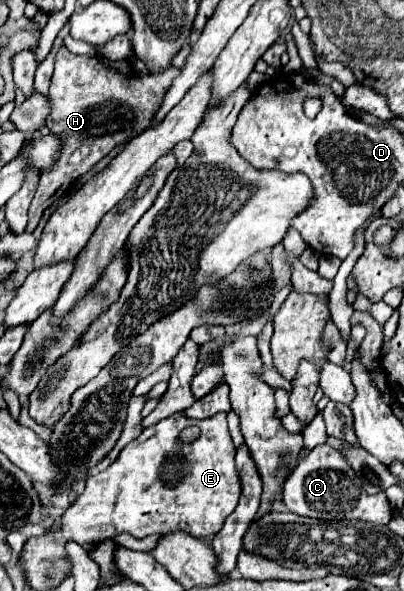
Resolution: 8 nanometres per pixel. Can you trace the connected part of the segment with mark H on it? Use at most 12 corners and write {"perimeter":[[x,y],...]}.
{"perimeter":[[59,48],[45,126],[61,140],[25,232],[117,144],[167,84],[127,60]]}

